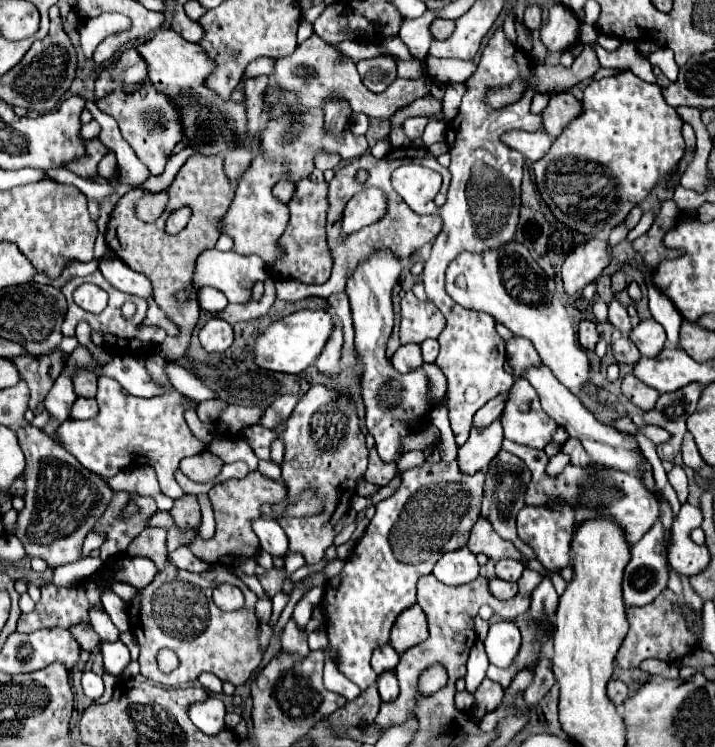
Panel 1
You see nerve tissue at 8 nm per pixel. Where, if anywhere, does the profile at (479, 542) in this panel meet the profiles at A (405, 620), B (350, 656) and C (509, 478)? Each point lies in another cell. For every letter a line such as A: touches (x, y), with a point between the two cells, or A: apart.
A: apart
B: touches (470, 530)
C: touches (497, 532)

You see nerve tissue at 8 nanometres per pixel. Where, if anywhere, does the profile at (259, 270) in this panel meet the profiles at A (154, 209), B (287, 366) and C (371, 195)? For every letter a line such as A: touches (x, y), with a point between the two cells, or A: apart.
A: apart
B: apart
C: apart

